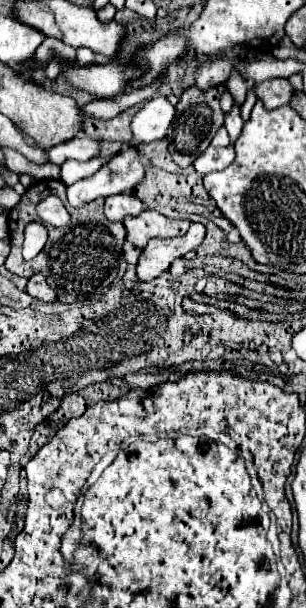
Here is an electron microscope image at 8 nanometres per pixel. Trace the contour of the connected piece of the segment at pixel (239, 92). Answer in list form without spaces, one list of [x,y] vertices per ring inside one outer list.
[[[230,78],[230,82],[226,82],[226,90],[232,94],[234,104],[242,104],[248,92],[246,82],[242,82],[242,78]]]

